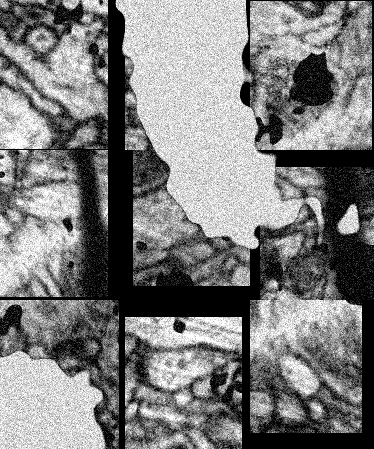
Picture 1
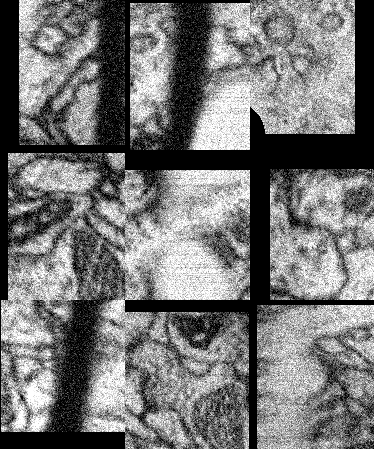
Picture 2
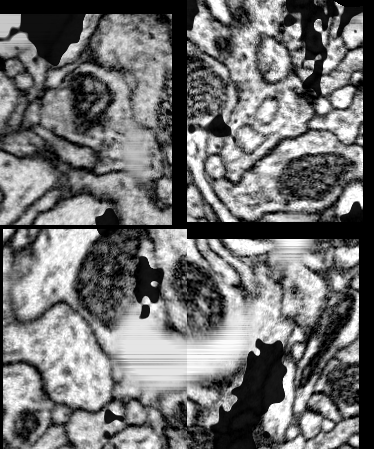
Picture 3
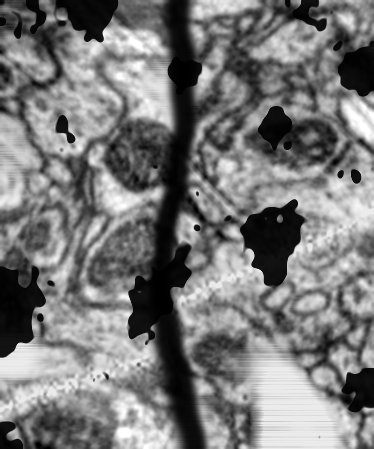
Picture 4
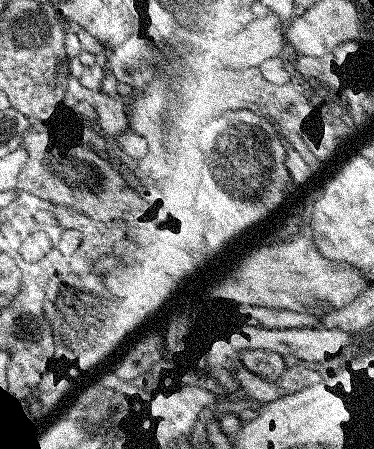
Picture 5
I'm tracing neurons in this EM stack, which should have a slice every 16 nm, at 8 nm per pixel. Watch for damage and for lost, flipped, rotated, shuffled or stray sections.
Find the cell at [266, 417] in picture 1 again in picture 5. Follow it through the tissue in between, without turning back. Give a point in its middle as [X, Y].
[91, 78]

